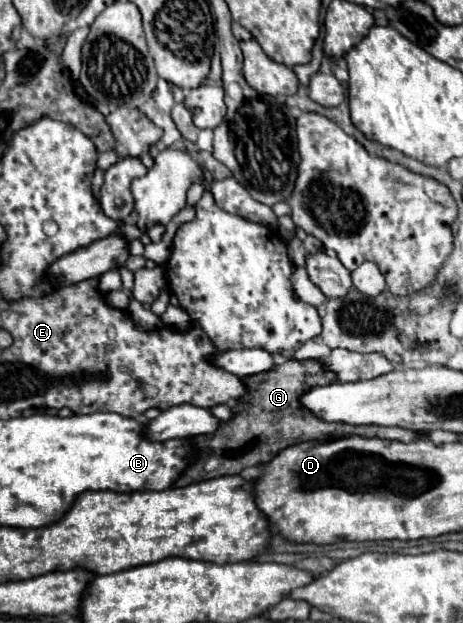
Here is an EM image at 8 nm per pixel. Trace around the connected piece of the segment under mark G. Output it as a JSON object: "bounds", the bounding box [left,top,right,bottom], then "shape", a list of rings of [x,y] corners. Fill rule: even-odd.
{"bounds":[176,359,422,487],"shape":[[[290,359],[290,361],[274,367],[268,373],[260,373],[260,375],[252,375],[252,377],[244,379],[244,383],[250,389],[248,395],[244,397],[244,401],[248,401],[248,405],[244,405],[244,409],[238,409],[238,417],[228,425],[222,423],[216,433],[200,435],[200,437],[192,439],[192,443],[200,451],[200,459],[176,481],[176,485],[186,487],[190,483],[198,483],[204,479],[214,479],[214,477],[222,477],[222,475],[238,475],[246,467],[256,467],[256,465],[268,463],[274,457],[274,453],[284,449],[284,445],[280,445],[282,441],[290,445],[290,443],[302,443],[302,441],[328,441],[328,439],[340,439],[346,435],[360,435],[360,437],[398,439],[398,441],[408,443],[408,441],[416,439],[418,435],[422,435],[422,433],[408,431],[402,427],[326,423],[326,421],[318,419],[312,411],[306,411],[304,407],[300,407],[300,397],[310,389],[304,381],[316,381],[316,385],[330,385],[338,379],[336,379],[334,371],[326,371],[326,367],[322,367],[322,361],[318,361],[318,359],[306,359],[306,361]],[[210,459],[218,459],[216,469],[206,469],[206,463]]]}

